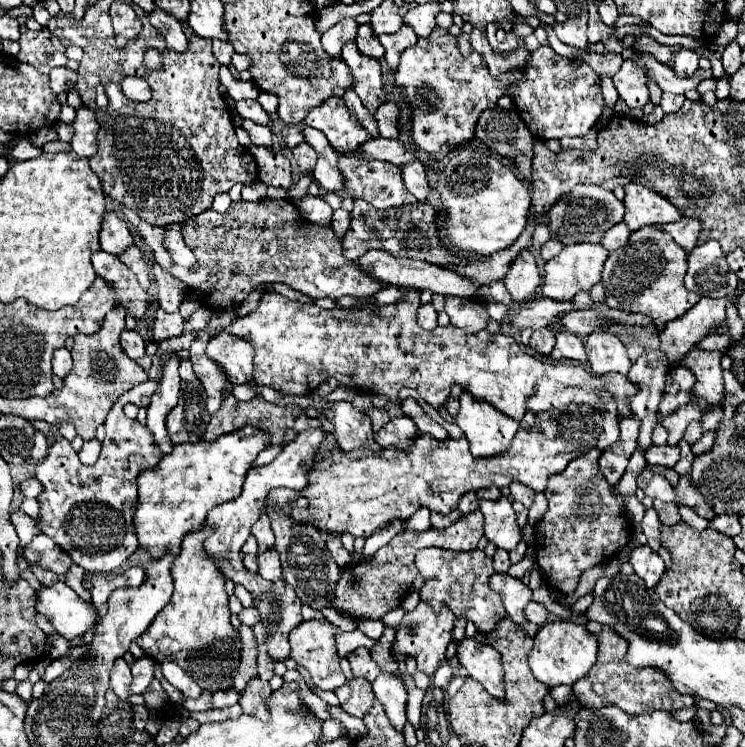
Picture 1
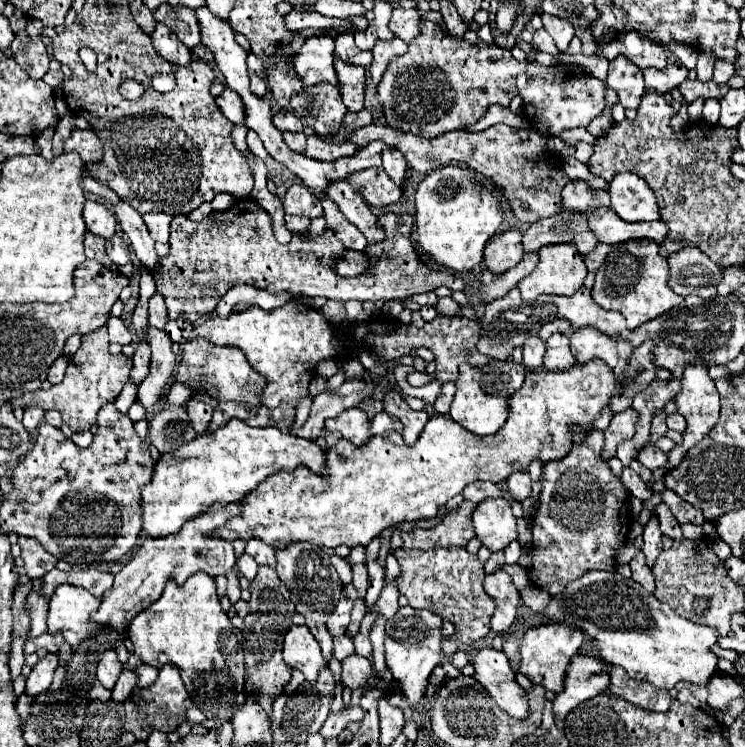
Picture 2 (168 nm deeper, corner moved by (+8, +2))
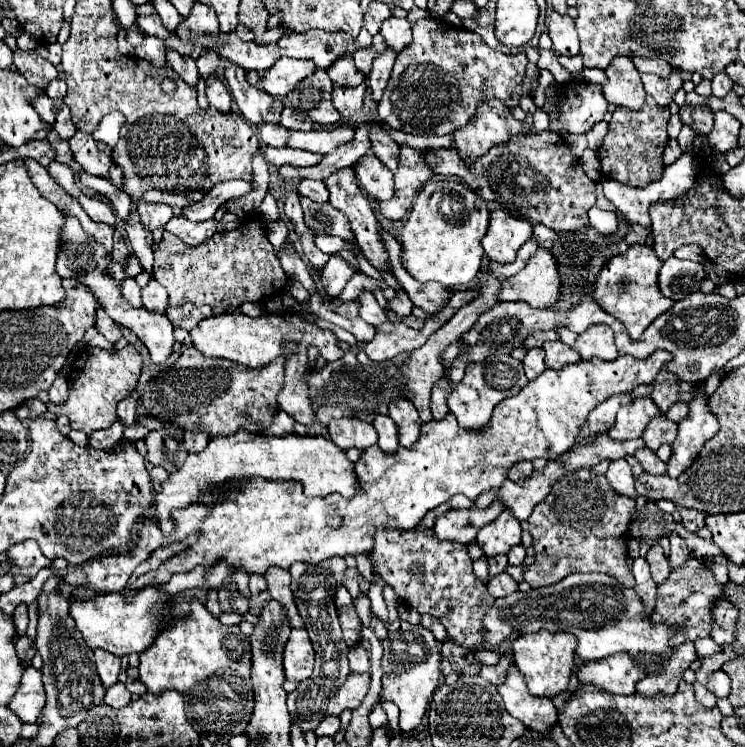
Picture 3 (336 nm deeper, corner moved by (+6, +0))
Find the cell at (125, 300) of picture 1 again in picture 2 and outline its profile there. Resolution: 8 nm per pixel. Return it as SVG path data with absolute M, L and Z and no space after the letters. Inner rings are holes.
M91 231L85 233L85 253L89 259L107 259L105 255L105 239L93 235Z

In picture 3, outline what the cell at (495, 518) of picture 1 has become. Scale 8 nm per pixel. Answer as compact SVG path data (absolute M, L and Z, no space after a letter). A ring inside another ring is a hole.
M503 509L495 521L479 529L475 541L481 545L487 557L507 553L513 545L521 543L521 525L511 509Z

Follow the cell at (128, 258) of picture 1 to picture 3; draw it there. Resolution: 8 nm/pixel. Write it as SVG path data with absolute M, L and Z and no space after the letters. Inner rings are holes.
M115 231L115 245L113 245L113 251L111 251L113 261L127 261L129 255L131 255L131 251L127 247L125 237L121 235L121 231Z

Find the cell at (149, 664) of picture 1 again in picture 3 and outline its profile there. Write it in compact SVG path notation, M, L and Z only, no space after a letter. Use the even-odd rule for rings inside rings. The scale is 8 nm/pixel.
M115 683L113 687L107 689L103 703L107 703L113 709L121 709L131 701L131 693L127 691L127 687L123 683Z

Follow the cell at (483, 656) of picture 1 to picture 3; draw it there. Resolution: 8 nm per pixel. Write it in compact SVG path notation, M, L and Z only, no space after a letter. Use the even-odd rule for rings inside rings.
M511 665L505 681L497 685L497 691L503 697L509 715L525 723L525 727L533 731L549 731L551 725L557 723L557 709L551 699L531 695L515 665Z

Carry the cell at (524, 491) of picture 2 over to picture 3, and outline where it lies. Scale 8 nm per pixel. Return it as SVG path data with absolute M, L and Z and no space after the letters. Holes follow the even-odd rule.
M521 461L509 469L509 479L515 483L525 483L525 479L529 479L531 473L533 473L533 465L529 461Z

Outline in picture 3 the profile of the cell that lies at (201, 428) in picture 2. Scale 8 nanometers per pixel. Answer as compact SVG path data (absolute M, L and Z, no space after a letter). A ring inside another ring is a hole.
M185 431L185 445L189 453L199 453L207 447L211 435L207 435L207 431Z

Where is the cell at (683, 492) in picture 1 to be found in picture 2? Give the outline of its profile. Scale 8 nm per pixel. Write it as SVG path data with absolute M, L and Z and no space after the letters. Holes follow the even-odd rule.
M665 489L661 493L663 497L663 503L671 509L671 513L675 515L675 519L683 525L683 523L695 523L695 525L703 525L705 519L703 519L703 513L701 509L695 509L693 505L689 505L687 501L681 501L681 497L677 497L671 489Z

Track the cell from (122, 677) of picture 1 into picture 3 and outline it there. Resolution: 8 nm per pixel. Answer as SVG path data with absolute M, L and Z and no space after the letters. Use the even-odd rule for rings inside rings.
M97 649L95 651L95 665L97 665L99 677L101 677L105 687L111 687L111 685L115 685L119 681L117 677L121 673L121 665L119 665L119 657L117 655L109 655L107 651Z

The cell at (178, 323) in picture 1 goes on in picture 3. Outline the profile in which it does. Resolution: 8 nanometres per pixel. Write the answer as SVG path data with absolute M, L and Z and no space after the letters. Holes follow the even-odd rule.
M151 279L141 293L143 293L143 307L147 307L147 311L159 313L167 311L167 291L155 279Z

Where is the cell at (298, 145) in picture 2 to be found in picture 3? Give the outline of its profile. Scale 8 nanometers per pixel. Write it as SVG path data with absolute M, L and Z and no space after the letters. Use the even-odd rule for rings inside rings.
M265 123L259 127L259 139L263 145L271 145L271 147L285 147L287 145L287 135L289 129L281 127L281 125L271 125Z

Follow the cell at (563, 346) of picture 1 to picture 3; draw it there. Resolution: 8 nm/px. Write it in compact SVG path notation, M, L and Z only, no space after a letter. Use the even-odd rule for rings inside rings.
M561 341L545 343L543 351L545 351L545 365L549 369L561 369L565 365L581 361L581 355L573 347L569 347L569 345L561 343Z

